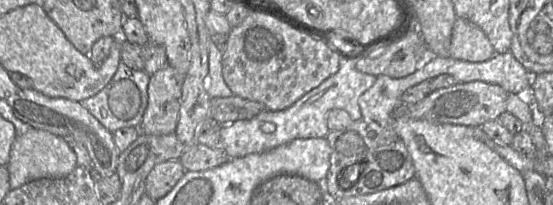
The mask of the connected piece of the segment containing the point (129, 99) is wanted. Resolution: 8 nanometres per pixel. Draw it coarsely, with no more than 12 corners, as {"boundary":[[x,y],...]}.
{"boundary":[[120,62],[80,103],[112,133],[138,128],[150,76]]}

